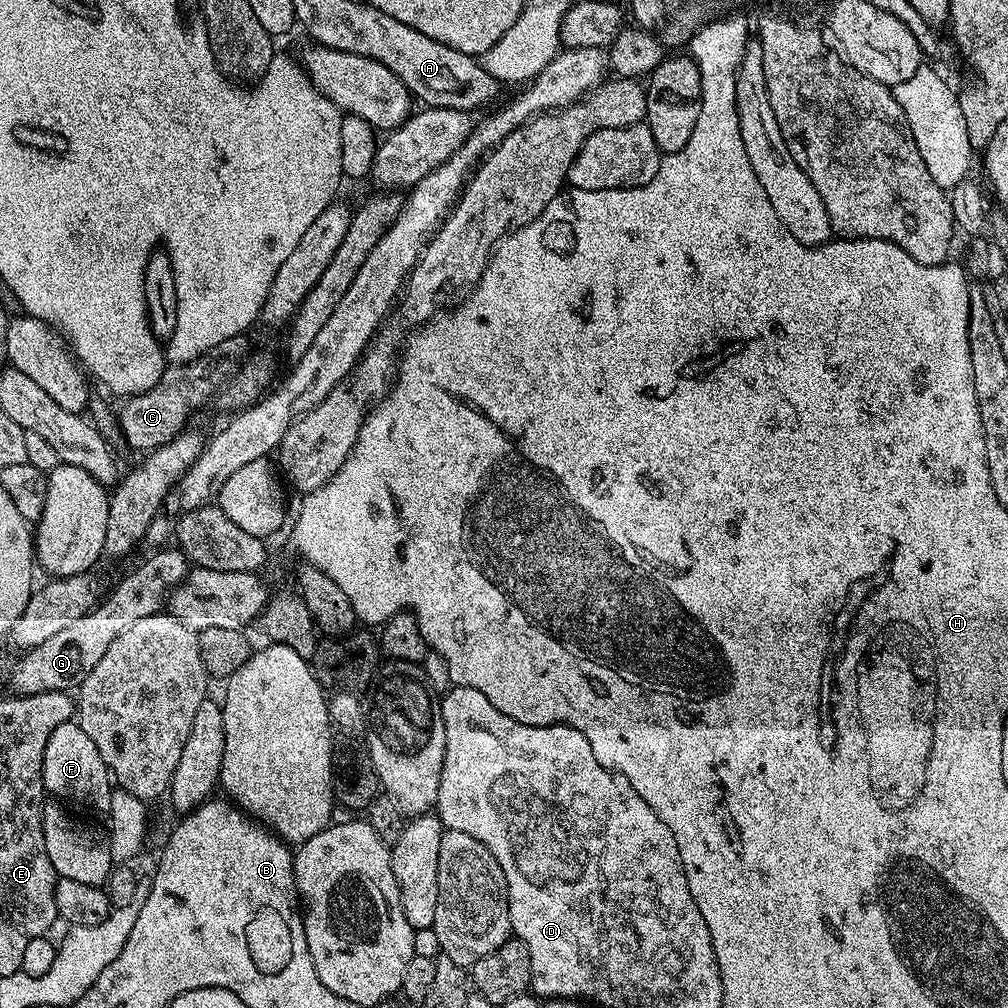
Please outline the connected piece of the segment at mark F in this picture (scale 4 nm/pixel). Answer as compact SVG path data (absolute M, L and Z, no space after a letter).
M75 719L62 722L62 726L57 726L54 734L50 734L42 754L40 777L44 783L44 792L57 801L67 802L69 805L89 804L90 807L100 810L106 810L110 806L114 781L106 762L102 762L102 754L98 754L98 746L94 746L94 741Z

